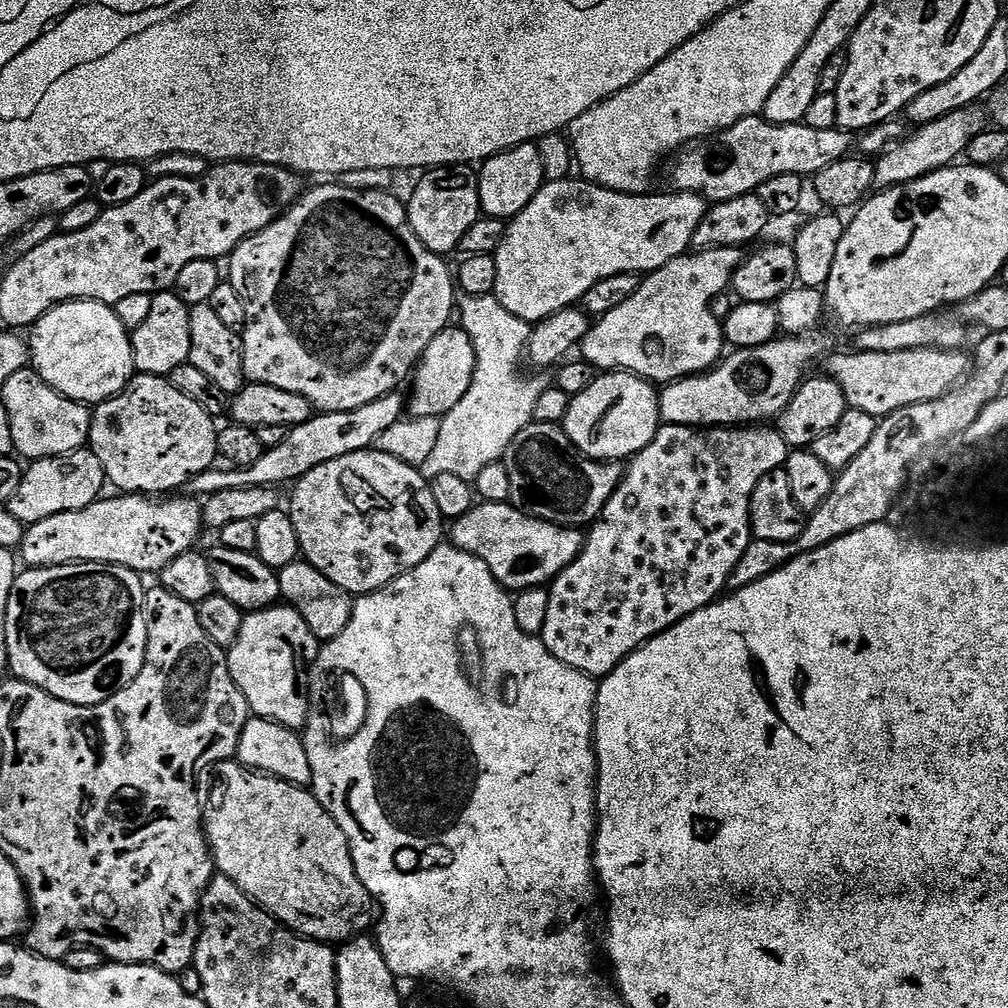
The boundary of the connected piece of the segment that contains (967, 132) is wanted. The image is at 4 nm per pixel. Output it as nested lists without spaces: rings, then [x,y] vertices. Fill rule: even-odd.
[[[973,106],[958,110],[954,114],[946,114],[946,118],[938,118],[938,122],[921,124],[915,129],[916,133],[913,136],[906,136],[893,143],[875,161],[876,188],[895,188],[897,184],[908,184],[912,180],[922,178],[928,172],[936,172],[939,168],[955,165],[965,155],[971,140],[986,128],[986,116],[985,113],[983,116],[980,110],[979,107]]]

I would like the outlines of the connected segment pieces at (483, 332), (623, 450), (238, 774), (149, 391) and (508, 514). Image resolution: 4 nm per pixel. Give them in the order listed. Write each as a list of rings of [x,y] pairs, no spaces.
[[[495,294],[491,296],[461,295],[458,305],[463,315],[460,327],[464,329],[470,342],[474,342],[476,351],[474,382],[470,382],[470,390],[466,392],[466,398],[462,398],[462,402],[458,402],[458,406],[454,406],[454,410],[447,412],[441,419],[441,429],[434,451],[430,458],[419,467],[420,473],[429,482],[438,474],[458,474],[458,478],[475,482],[478,474],[486,470],[486,466],[501,463],[510,442],[514,442],[514,438],[522,434],[526,425],[533,423],[534,406],[538,406],[538,398],[542,398],[546,387],[545,381],[540,381],[536,376],[527,380],[523,370],[520,369],[520,363],[523,365],[526,360],[528,339],[532,336],[533,325],[529,321],[510,314],[510,310],[506,310],[506,306],[498,302]]]
[[[605,371],[582,394],[571,397],[562,427],[583,456],[605,462],[627,461],[650,446],[662,427],[657,385],[632,372]]]
[[[235,759],[224,761],[218,772],[224,785],[204,814],[204,835],[212,850],[215,871],[233,880],[289,932],[332,946],[365,935],[374,924],[374,898],[358,878],[346,834],[342,834],[338,822],[334,822],[311,791],[276,776],[254,772]]]
[[[136,374],[123,392],[95,405],[88,444],[98,462],[102,462],[107,483],[116,487],[113,489],[124,494],[172,494],[175,488],[183,489],[198,474],[208,471],[217,463],[217,431],[217,421],[206,414],[198,402],[174,390],[167,378]]]
[[[477,503],[462,518],[455,520],[450,528],[451,543],[480,556],[482,562],[490,566],[490,574],[494,574],[500,585],[513,593],[551,585],[558,573],[580,557],[585,539],[585,533],[580,528],[539,520],[511,503]]]

